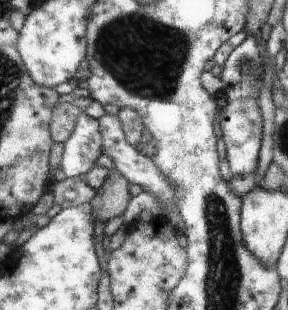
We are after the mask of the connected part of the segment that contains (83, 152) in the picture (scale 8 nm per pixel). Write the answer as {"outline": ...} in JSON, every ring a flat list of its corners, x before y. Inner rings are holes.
{"outline":[[83,113,78,118,73,136,64,144,61,168,67,178,88,176,105,152,100,119]]}

